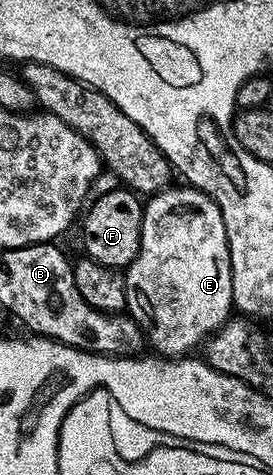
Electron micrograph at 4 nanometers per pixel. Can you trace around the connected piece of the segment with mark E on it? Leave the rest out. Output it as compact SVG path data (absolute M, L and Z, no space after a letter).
M171 185L145 199L139 252L124 270L126 310L145 334L149 349L162 356L186 356L194 352L197 346L199 349L231 317L234 305L224 216L210 195L195 186L181 185Z

